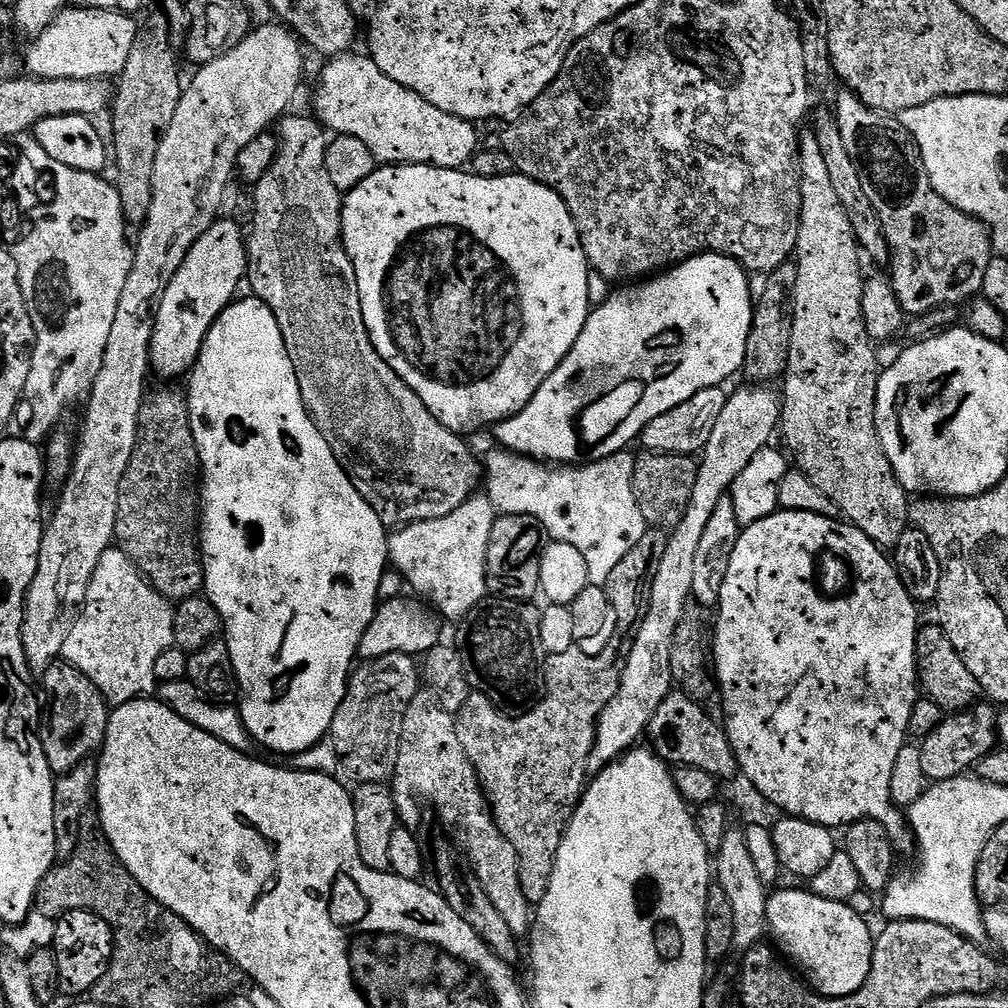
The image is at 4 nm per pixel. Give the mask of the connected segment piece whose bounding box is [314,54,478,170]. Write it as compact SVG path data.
M356 55L331 57L320 72L314 116L329 133L358 138L384 166L432 164L435 168L460 170L471 161L478 151L477 125L473 121L430 106L426 98L394 82L390 74L382 74L371 55Z

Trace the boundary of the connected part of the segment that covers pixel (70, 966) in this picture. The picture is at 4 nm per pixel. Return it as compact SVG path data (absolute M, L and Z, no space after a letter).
M86 910L67 912L56 921L56 942L54 945L60 975L60 987L65 993L80 996L91 993L94 985L106 974L112 965L112 953L116 950L116 935L112 928L98 914Z

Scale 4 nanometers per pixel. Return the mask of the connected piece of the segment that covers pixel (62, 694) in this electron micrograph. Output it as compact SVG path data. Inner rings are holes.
M57 662L46 670L42 677L42 692L46 697L46 727L42 732L46 762L53 774L68 773L95 757L103 748L110 705L94 682L67 662Z

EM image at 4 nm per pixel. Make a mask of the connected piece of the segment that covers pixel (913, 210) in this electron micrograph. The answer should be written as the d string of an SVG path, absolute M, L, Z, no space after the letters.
M847 90L837 94L834 115L846 151L854 158L858 178L862 178L866 198L878 210L892 252L892 289L905 317L919 318L937 308L971 301L981 291L986 266L994 257L988 225L950 206L944 196L936 193L916 137L901 126L895 115L873 112Z

